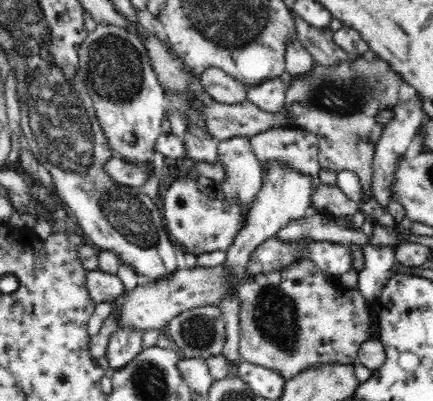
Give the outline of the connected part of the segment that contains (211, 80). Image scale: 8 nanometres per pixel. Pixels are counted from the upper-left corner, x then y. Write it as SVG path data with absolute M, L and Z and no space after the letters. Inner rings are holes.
M205 69L197 78L214 103L234 106L247 102L244 85L221 69Z

